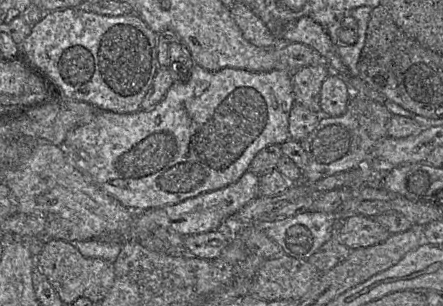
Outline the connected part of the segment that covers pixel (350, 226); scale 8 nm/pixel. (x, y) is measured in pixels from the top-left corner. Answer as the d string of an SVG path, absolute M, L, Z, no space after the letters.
M351 216L343 220L337 239L352 251L380 244L390 235L374 218Z

